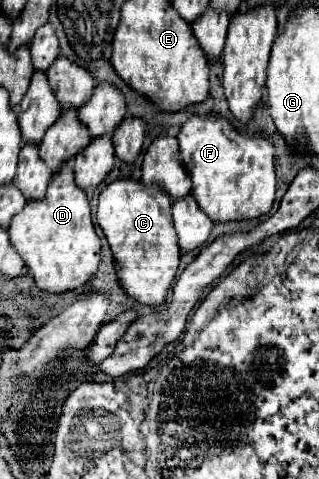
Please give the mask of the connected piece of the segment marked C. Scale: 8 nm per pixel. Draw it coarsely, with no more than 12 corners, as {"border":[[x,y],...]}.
{"border":[[132,175],[96,221],[118,281],[162,305],[180,263],[168,195]]}

